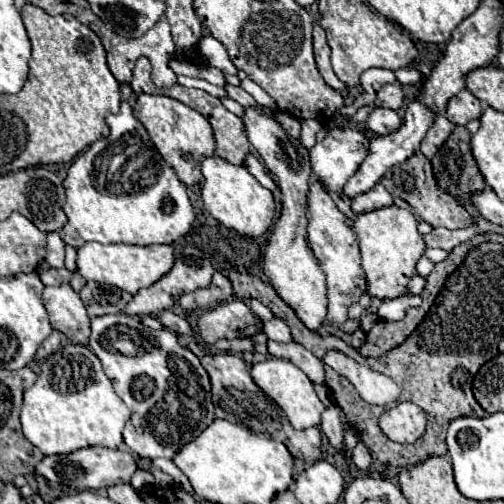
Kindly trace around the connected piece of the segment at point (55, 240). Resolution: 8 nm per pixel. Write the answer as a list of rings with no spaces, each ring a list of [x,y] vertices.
[[[59,232],[47,234],[47,258],[45,258],[45,262],[49,264],[49,268],[63,268],[65,244],[63,244]]]

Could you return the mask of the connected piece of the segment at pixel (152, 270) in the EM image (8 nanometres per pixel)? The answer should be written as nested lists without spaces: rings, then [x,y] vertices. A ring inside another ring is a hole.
[[[87,242],[77,250],[77,272],[73,274],[71,286],[77,293],[89,280],[107,282],[121,290],[135,294],[141,288],[153,286],[159,278],[163,278],[175,264],[175,250],[171,244],[153,244],[153,246],[129,246],[129,244],[109,244],[103,246],[99,242]]]

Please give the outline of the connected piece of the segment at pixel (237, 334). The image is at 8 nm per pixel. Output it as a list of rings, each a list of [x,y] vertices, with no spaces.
[[[241,298],[227,300],[221,306],[203,312],[197,320],[199,336],[209,344],[219,338],[251,338],[261,328],[261,320],[249,310],[249,306]]]

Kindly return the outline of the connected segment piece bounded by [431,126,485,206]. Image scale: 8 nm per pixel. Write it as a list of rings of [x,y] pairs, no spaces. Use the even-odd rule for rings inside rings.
[[[457,126],[443,148],[431,160],[437,186],[463,206],[471,206],[471,196],[485,190],[483,176],[479,174],[469,148],[469,138],[469,130],[465,126]]]

